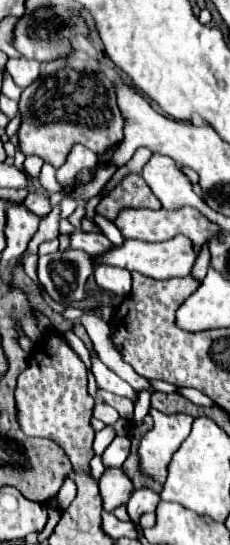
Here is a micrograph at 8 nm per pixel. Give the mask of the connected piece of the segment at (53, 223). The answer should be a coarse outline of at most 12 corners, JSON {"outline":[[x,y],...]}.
{"outline":[[60,205],[40,221],[26,251],[26,254],[37,254],[39,245],[59,236]]}

